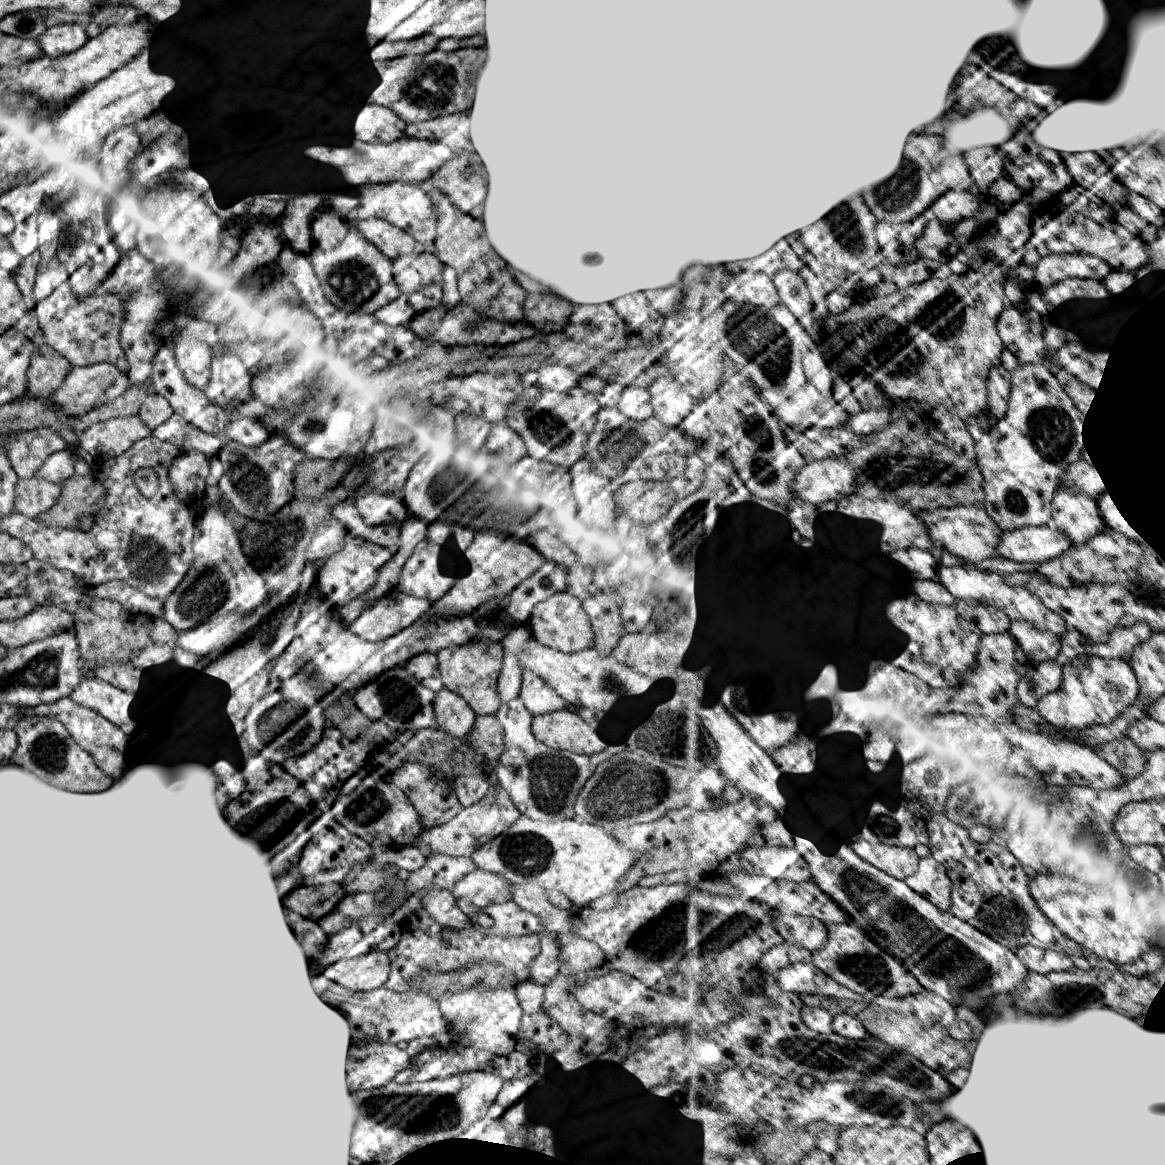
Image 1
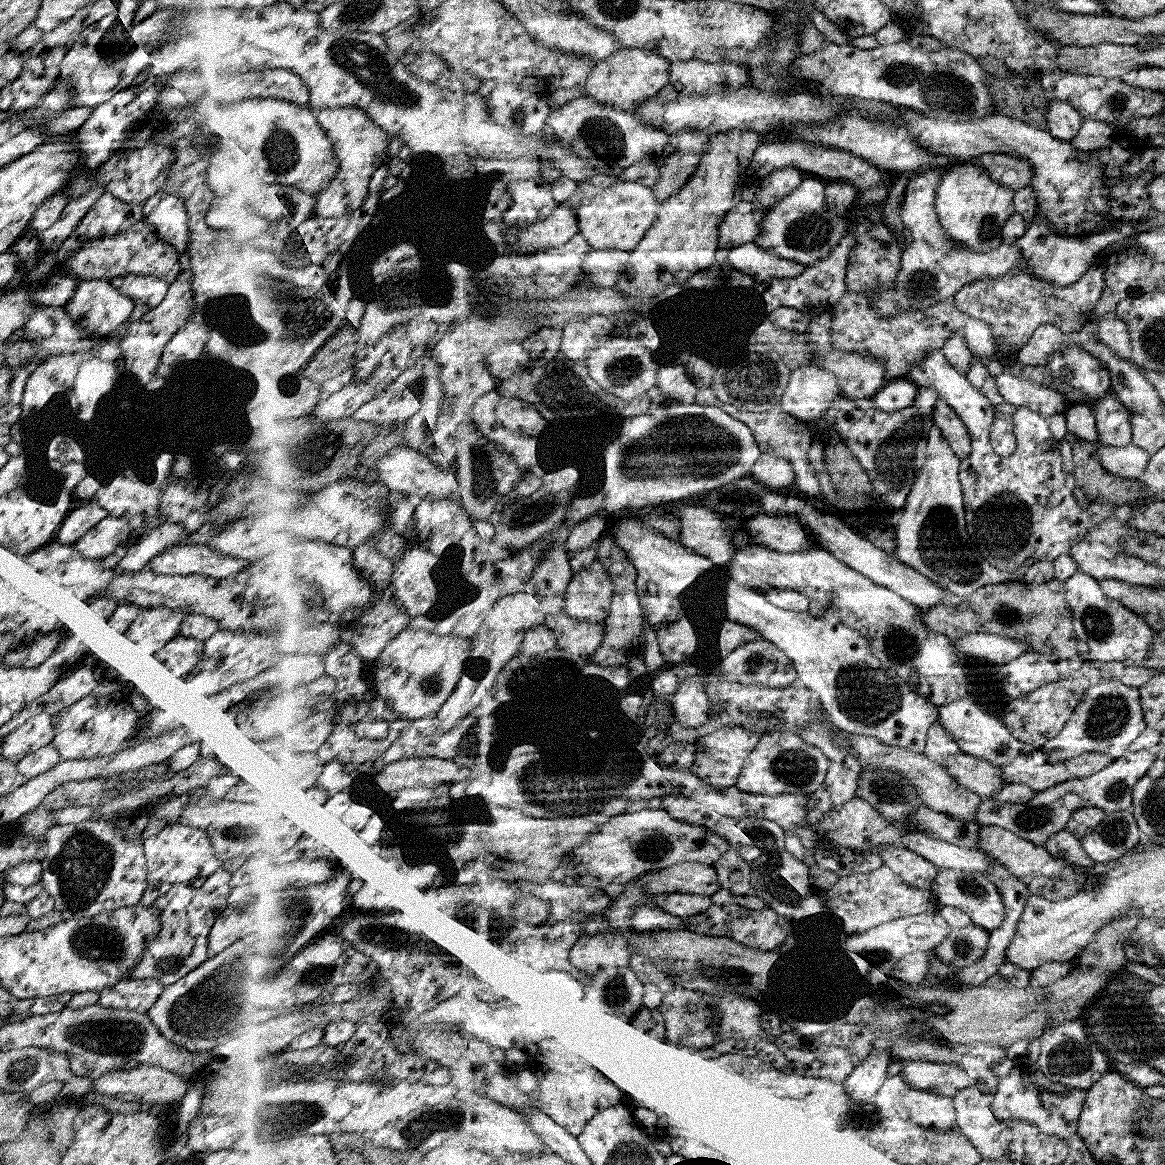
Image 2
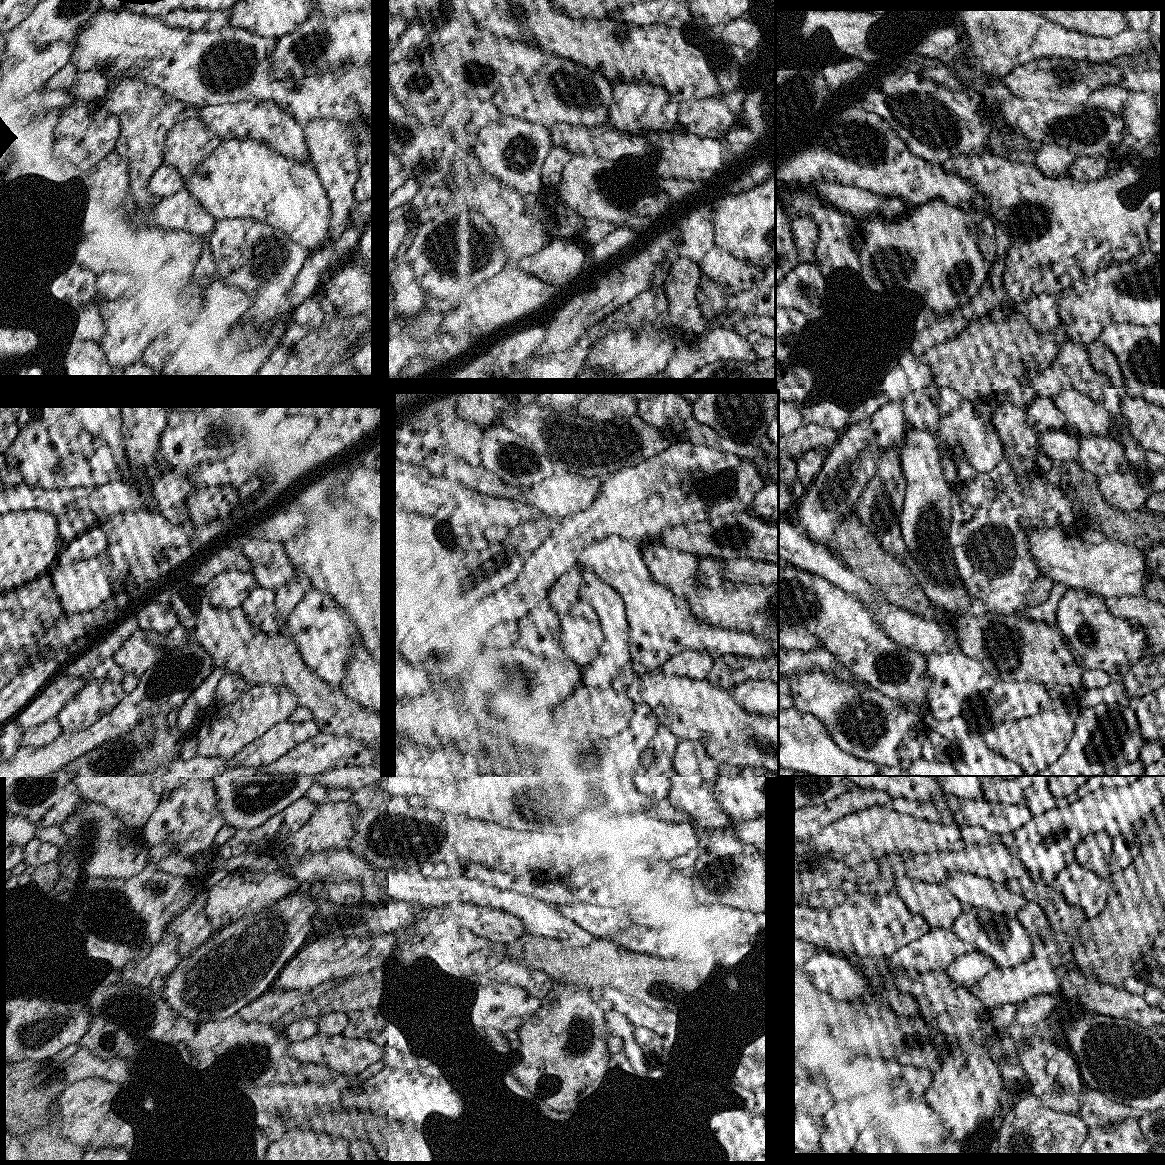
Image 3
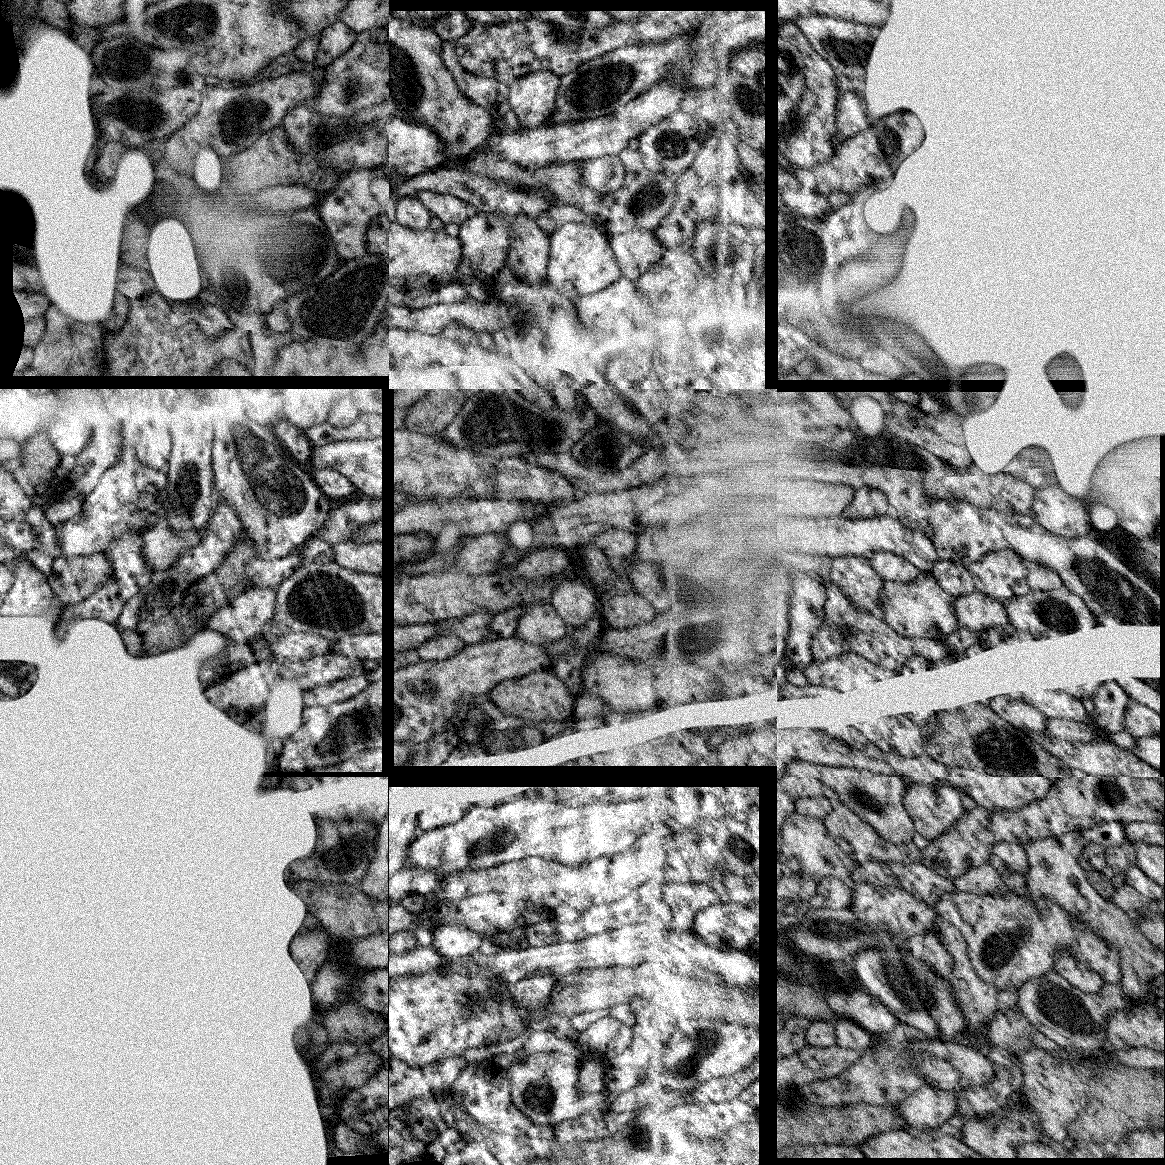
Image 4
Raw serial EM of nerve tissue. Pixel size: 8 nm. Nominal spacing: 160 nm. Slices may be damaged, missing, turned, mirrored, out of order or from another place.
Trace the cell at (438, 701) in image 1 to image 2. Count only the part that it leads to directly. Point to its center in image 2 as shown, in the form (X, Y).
(692, 707)

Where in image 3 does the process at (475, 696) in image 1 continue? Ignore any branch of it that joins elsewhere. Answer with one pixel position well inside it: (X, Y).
(696, 664)

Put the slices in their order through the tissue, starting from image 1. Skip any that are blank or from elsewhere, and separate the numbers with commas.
1, 2, 3, 4

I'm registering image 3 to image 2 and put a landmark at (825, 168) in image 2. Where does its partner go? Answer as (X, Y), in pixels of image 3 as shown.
(797, 185)

